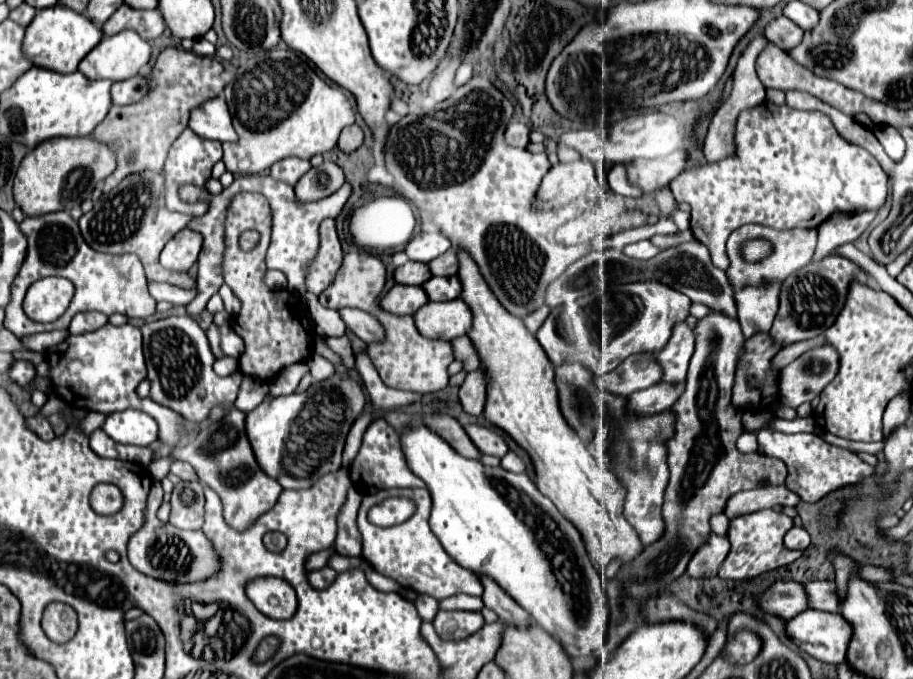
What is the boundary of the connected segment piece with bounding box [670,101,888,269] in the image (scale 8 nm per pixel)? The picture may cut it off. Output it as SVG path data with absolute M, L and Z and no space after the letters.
M766 101L756 109L740 113L740 121L736 125L736 157L684 171L670 183L670 191L676 201L690 203L690 227L694 237L710 249L714 265L726 269L726 239L734 229L746 223L760 223L772 229L808 229L818 227L838 209L876 211L888 195L888 175L866 149L844 141L836 129L832 129L832 121L828 121L822 113L796 111L788 109L788 105L774 105L772 101Z

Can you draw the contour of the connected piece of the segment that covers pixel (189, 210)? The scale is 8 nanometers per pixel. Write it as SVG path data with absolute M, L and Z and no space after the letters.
M184 129L180 133L180 137L172 143L170 151L168 151L168 159L164 163L164 177L166 177L166 205L168 209L172 211L178 211L178 213L186 213L186 215L194 215L194 217L200 217L208 211L210 203L206 199L202 201L196 201L196 203L186 203L180 199L178 195L178 189L182 185L196 185L200 189L206 189L206 181L210 179L210 173L212 173L212 167L214 163L218 163L222 159L222 143L220 141L212 141L212 139L204 139L204 137L198 137L192 129Z

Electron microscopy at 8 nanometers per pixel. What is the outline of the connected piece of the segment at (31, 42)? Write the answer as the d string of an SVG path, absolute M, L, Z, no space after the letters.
M54 5L48 9L40 9L32 23L26 27L22 53L36 67L44 67L58 73L76 71L78 63L84 55L88 55L102 39L102 29L96 27L86 15L80 15L64 5Z

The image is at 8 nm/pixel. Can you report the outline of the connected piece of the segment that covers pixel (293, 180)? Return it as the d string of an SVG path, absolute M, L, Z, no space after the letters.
M292 157L292 159L282 159L282 161L274 163L274 165L270 167L270 175L272 175L276 181L284 181L284 183L288 183L288 185L296 185L298 179L300 179L310 167L312 167L310 161Z

